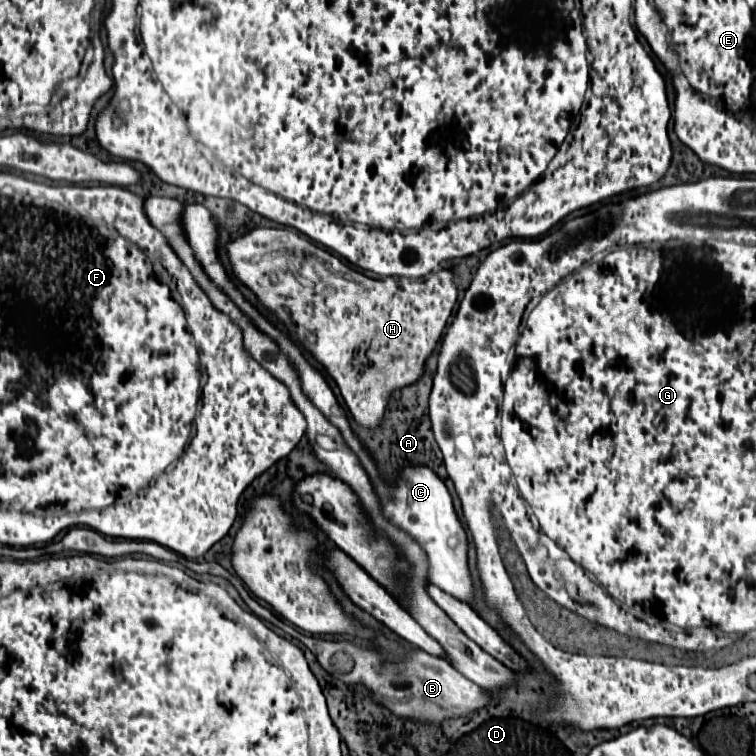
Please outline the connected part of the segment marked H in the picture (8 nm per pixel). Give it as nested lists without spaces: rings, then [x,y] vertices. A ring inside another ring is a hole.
[[[291,227],[255,228],[251,233],[231,241],[227,245],[227,255],[237,279],[247,285],[263,305],[275,311],[287,327],[295,325],[297,337],[307,349],[311,349],[311,353],[325,365],[329,375],[339,385],[341,395],[355,421],[369,429],[379,425],[389,393],[397,387],[411,385],[411,381],[421,375],[425,359],[441,339],[443,329],[439,327],[447,325],[447,319],[457,301],[457,289],[449,271],[441,269],[421,279],[371,279]],[[309,335],[313,335],[315,343],[307,343]]]

